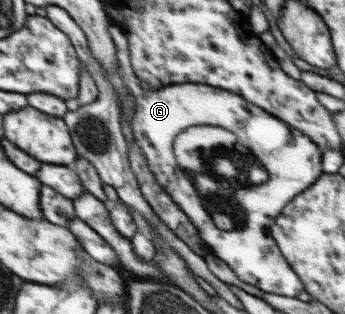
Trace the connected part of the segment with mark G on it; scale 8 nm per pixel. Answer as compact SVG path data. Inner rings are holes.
M113 21L109 23L109 31L115 40L122 80L135 98L135 115L131 121L133 138L145 154L155 180L179 204L191 223L194 223L199 237L209 248L210 256L217 256L222 264L228 264L242 282L252 284L266 293L290 298L298 296L305 290L303 282L277 247L271 228L282 209L297 194L314 184L323 173L321 148L309 136L264 112L262 108L246 102L243 96L234 96L235 92L200 83L165 85L157 90L144 89L131 65L126 33ZM202 124L222 126L234 132L240 144L246 146L269 172L268 182L260 186L250 186L250 190L236 192L244 214L244 226L236 228L234 232L216 232L216 221L208 209L202 208L202 198L189 173L176 161L173 147L176 136L188 126Z

